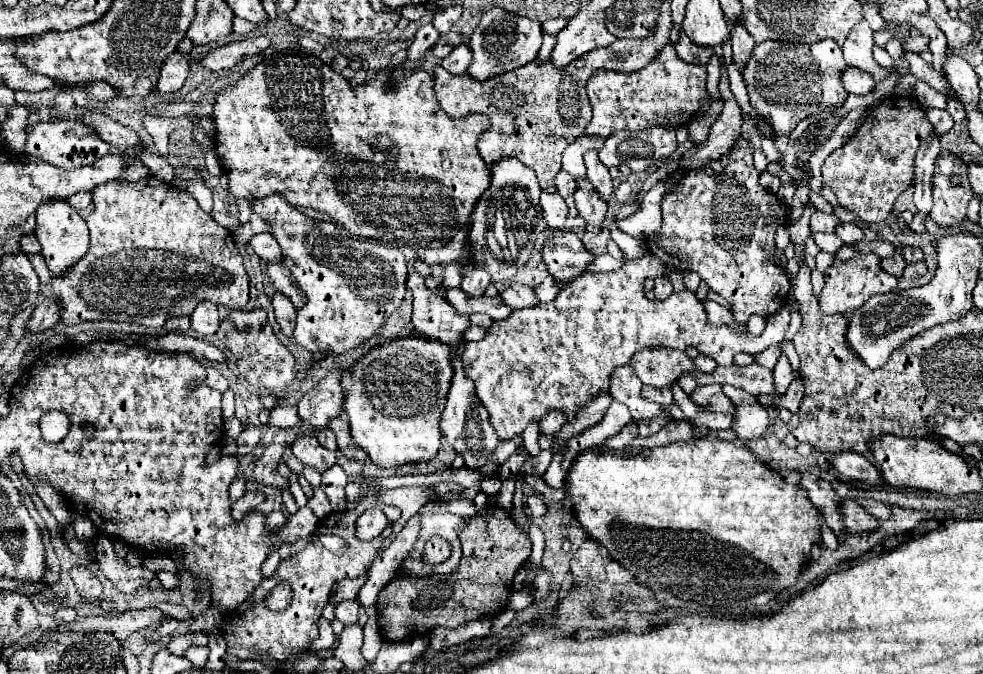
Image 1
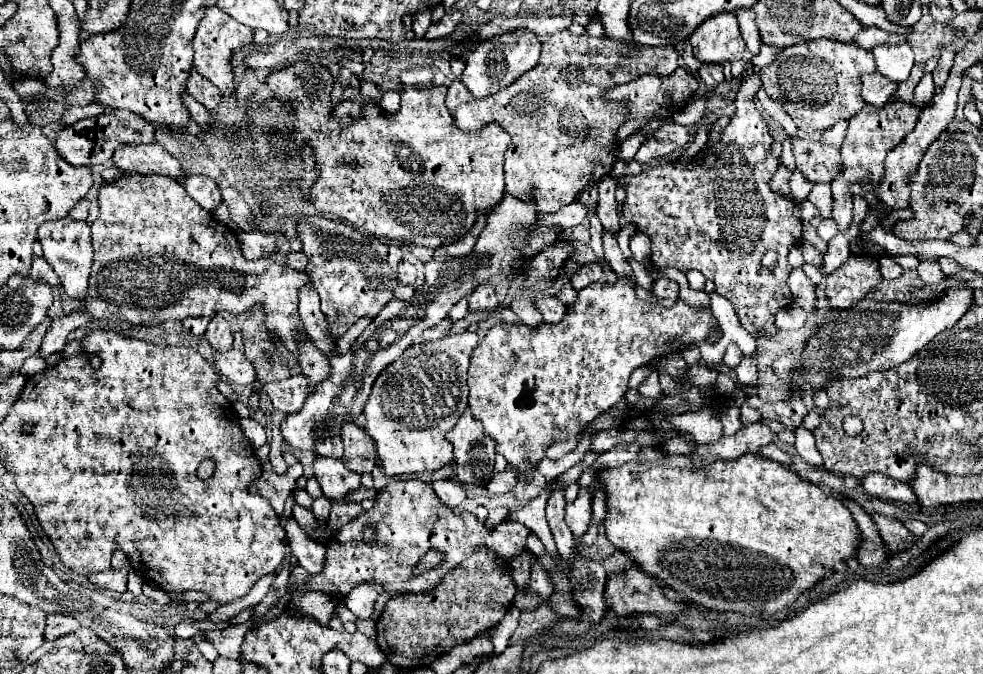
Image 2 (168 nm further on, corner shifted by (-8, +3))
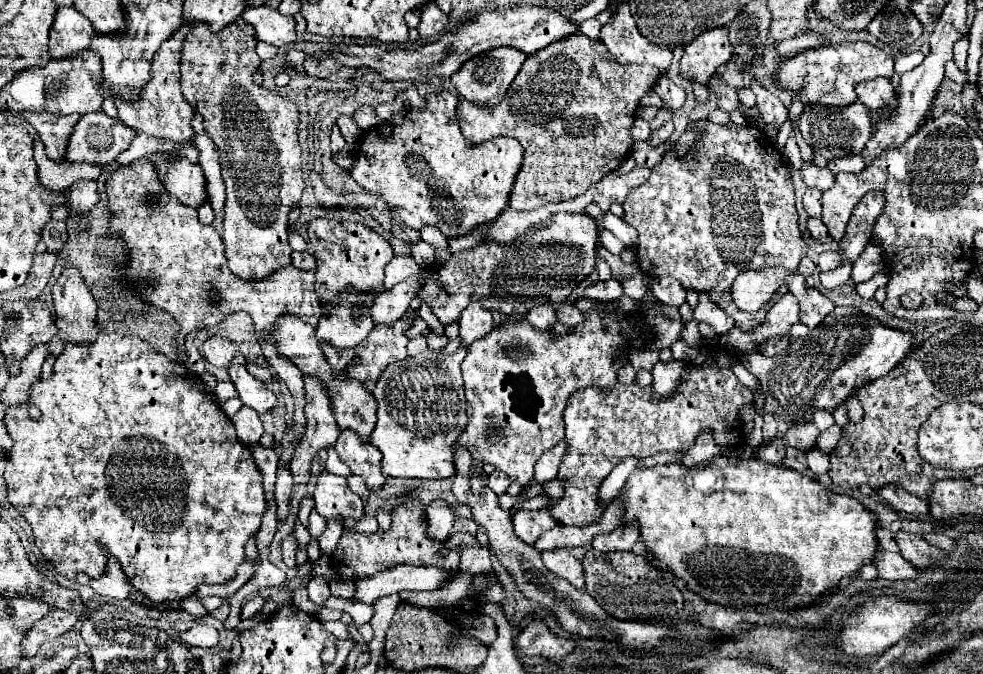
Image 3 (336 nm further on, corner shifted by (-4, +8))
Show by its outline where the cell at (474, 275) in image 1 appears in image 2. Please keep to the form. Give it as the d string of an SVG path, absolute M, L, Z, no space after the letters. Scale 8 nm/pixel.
M481 283L479 287L475 287L473 295L469 297L469 309L477 311L477 309L495 309L499 307L499 301L495 297L495 289L491 283Z

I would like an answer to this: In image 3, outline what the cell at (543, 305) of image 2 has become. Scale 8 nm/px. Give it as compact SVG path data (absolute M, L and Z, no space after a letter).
M571 304L569 306L559 306L557 308L557 318L559 318L559 322L563 322L563 324L567 324L571 328L585 322L585 314L581 310L577 310L575 306L571 306Z

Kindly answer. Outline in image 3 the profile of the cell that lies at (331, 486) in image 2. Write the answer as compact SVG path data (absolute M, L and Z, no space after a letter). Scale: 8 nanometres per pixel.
M327 470L317 478L315 484L315 510L325 520L361 520L365 514L361 498L349 490L345 478L335 476Z

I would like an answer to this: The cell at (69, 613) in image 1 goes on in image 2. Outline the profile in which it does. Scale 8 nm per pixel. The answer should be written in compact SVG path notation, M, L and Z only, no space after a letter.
M47 615L47 627L45 627L45 637L55 639L63 637L69 633L75 633L79 629L79 621L69 615Z

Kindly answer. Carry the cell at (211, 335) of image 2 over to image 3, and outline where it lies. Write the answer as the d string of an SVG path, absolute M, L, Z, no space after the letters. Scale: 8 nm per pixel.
M211 336L205 344L203 344L203 356L209 364L213 366L229 366L231 360L237 354L237 348L231 340L221 338L221 336Z

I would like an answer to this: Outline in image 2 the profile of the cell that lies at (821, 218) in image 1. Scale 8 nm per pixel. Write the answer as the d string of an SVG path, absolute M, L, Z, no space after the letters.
M833 217L823 219L823 221L821 221L821 225L819 225L819 229L817 229L819 237L821 237L821 239L825 239L825 241L829 241L831 237L835 237L835 235L837 235L837 231L839 231L839 227L837 227L837 221L835 221Z

